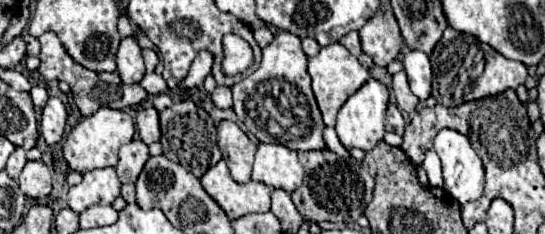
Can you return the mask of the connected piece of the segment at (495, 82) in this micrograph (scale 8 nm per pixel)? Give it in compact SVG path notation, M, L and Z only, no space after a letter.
M451 27L431 53L433 67L433 97L443 107L457 107L461 103L499 95L505 89L517 89L527 79L527 67L521 61L513 61L497 53L493 47L477 41L473 35L459 33Z

